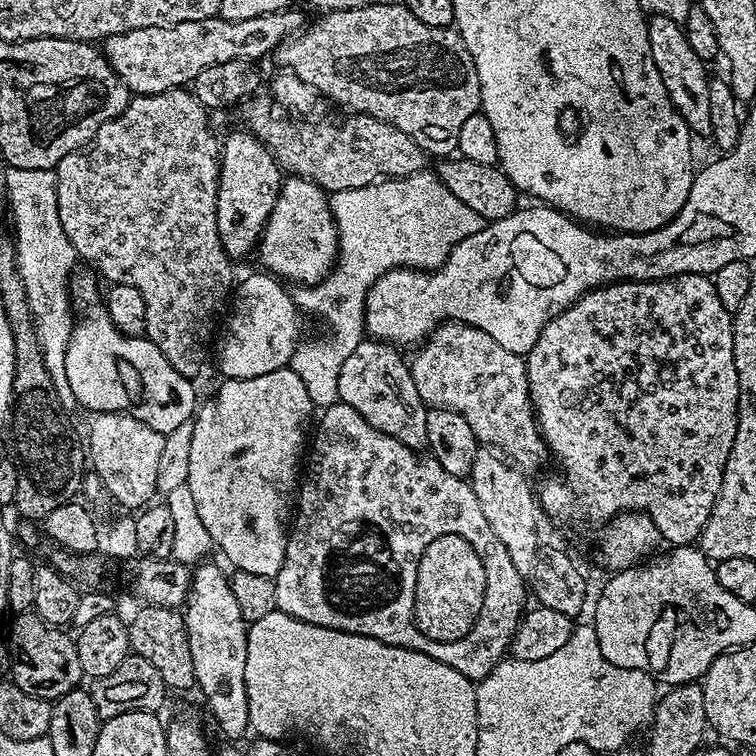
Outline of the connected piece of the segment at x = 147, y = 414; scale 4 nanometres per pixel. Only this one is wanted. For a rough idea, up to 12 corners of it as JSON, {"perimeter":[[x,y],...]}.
{"perimeter":[[91,271],[66,346],[77,405],[165,434],[198,408],[195,383],[144,336],[117,330]]}

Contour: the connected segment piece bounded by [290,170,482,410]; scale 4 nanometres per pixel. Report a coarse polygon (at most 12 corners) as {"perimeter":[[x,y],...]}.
{"perimeter":[[435,171],[331,193],[340,250],[295,289],[325,340],[290,366],[337,403],[364,298],[395,268],[441,268],[482,221]]}

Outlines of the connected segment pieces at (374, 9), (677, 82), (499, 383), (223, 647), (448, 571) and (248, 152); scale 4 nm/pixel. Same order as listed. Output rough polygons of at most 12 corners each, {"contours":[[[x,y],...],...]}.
{"contours":[[[324,12],[274,53],[429,157],[480,111],[455,27]],[[649,15],[650,54],[694,134],[711,133],[709,65],[683,27]],[[459,322],[410,360],[428,408],[521,470],[546,445],[524,356]],[[192,572],[182,615],[196,688],[236,742],[249,731],[246,642],[229,577]],[[462,532],[417,557],[412,616],[434,641],[469,633],[486,570]],[[253,132],[223,137],[216,221],[229,260],[257,251],[282,173]]]}

